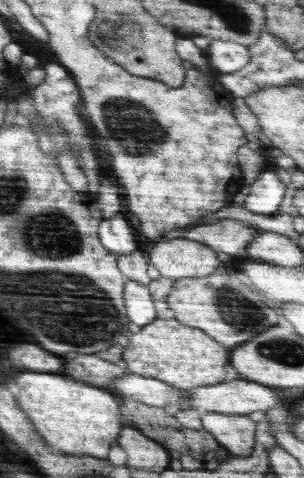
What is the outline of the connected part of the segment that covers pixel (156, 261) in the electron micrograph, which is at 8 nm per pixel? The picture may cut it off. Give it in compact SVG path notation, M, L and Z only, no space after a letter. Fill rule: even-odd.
M157 240L155 246L146 251L148 264L160 272L161 277L180 279L191 276L209 276L219 268L218 256L212 247L194 240Z

